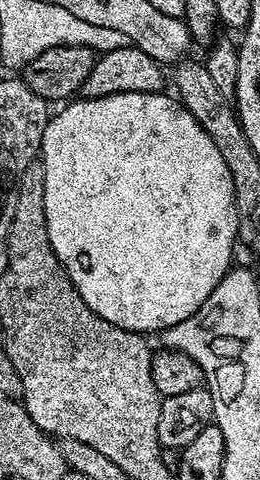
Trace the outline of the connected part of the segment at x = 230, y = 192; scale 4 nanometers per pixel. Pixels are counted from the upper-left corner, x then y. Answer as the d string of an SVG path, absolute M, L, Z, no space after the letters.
M168 93L112 94L102 98L81 98L62 105L61 111L54 113L45 126L41 137L41 148L44 153L45 168L45 215L47 216L47 232L51 240L51 248L61 262L61 267L69 273L69 279L75 284L79 296L103 320L111 320L124 330L138 332L160 332L168 326L187 320L215 292L215 284L223 280L223 276L231 269L229 261L233 258L233 245L239 242L239 215L235 188L231 180L231 172L223 156L219 156L219 148L215 148L215 140L203 132L199 120L191 116L176 97Z

